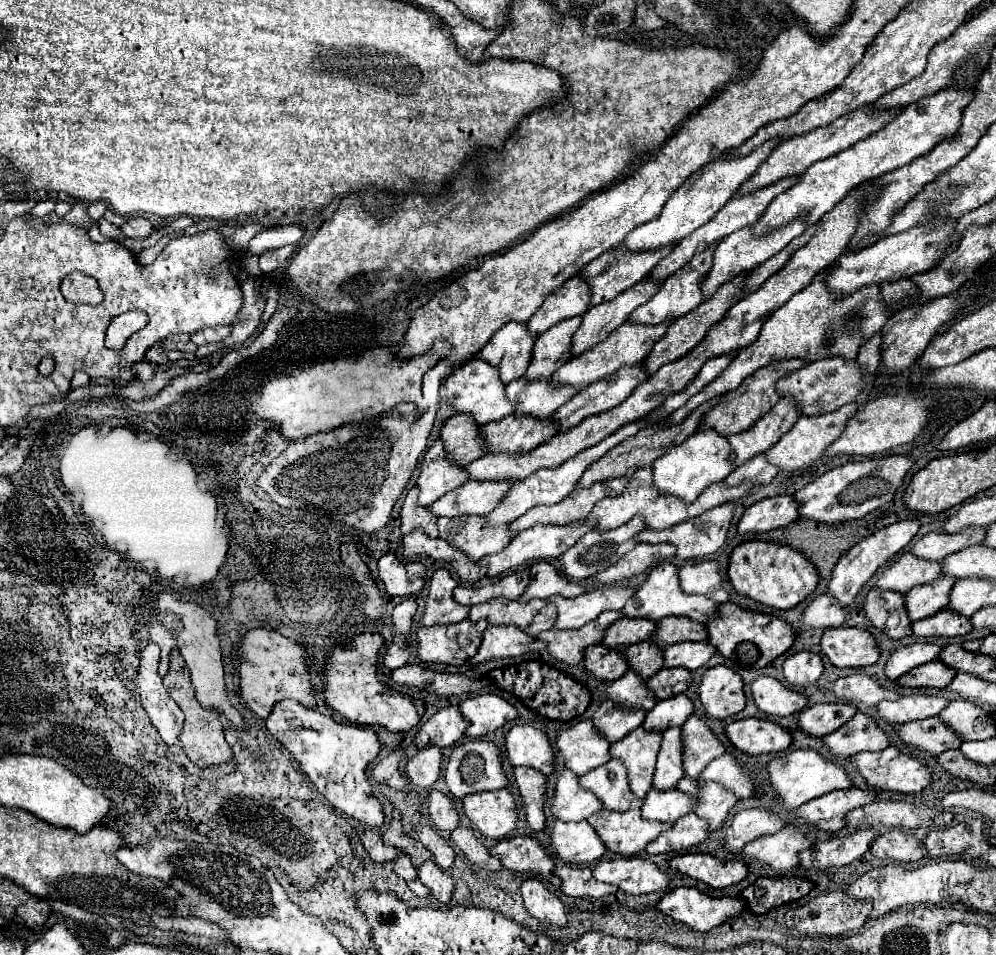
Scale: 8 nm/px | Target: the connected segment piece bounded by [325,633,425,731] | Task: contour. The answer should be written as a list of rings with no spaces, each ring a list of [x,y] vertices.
[[[361,633],[347,649],[335,647],[325,667],[325,699],[331,709],[353,723],[383,725],[389,731],[409,731],[425,713],[425,701],[387,687],[377,677],[377,657],[385,639],[381,633]]]

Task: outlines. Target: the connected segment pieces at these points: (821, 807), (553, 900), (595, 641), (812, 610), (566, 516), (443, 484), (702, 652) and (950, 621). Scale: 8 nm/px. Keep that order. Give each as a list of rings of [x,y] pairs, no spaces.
[[[845,789],[821,795],[797,809],[799,817],[803,817],[809,825],[819,827],[823,831],[839,831],[847,825],[847,813],[861,805],[871,803],[877,799],[875,791],[867,789]]]
[[[527,879],[521,885],[521,895],[525,901],[527,911],[539,919],[539,921],[549,921],[553,925],[565,927],[565,907],[559,897],[555,897],[539,879]]]
[[[605,611],[589,625],[581,629],[549,629],[537,635],[537,639],[547,643],[549,655],[567,665],[579,665],[583,661],[583,651],[589,645],[599,645],[603,641],[605,629],[623,617],[623,611]]]
[[[819,595],[803,613],[803,625],[813,627],[841,627],[847,619],[847,607],[843,607],[835,597]]]
[[[629,471],[621,479],[607,479],[607,481],[593,483],[593,487],[581,489],[579,493],[571,493],[569,497],[565,497],[563,501],[559,501],[555,505],[545,505],[545,507],[539,505],[535,509],[529,509],[525,515],[521,515],[517,521],[511,523],[513,535],[525,531],[525,529],[529,529],[529,527],[533,527],[537,523],[565,525],[569,521],[587,517],[597,501],[601,501],[605,497],[615,497],[617,493],[621,493],[625,489],[631,473],[633,471]]]
[[[435,439],[421,461],[421,473],[417,479],[417,487],[421,491],[419,505],[435,503],[439,497],[459,487],[465,479],[469,479],[465,477],[465,469],[461,465],[453,465],[441,445],[441,439]]]
[[[677,643],[665,647],[665,667],[685,667],[689,671],[705,665],[713,655],[715,647],[709,643]]]
[[[941,609],[933,617],[925,617],[913,623],[915,637],[957,637],[967,635],[971,629],[973,627],[969,625],[967,617],[949,613],[949,609]]]

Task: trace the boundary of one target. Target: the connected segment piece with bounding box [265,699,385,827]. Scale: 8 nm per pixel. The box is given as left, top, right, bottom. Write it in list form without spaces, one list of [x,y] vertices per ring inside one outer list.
[[[293,699],[277,703],[265,723],[269,733],[279,739],[283,747],[299,761],[301,769],[335,809],[371,827],[381,827],[385,823],[383,805],[373,795],[373,787],[365,771],[381,751],[379,737],[371,727],[361,729],[359,725],[337,723],[333,717],[321,715],[315,709],[307,709]]]

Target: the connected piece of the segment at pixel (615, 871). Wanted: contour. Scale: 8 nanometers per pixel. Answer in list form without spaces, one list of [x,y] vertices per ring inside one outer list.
[[[643,857],[599,861],[593,869],[593,875],[597,881],[613,883],[631,895],[665,891],[671,881],[669,873],[665,873],[659,865]]]

